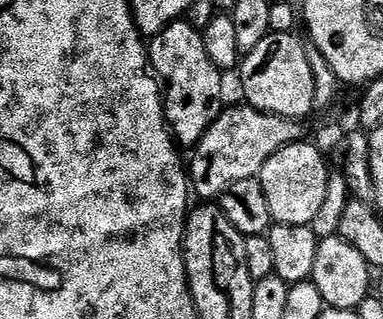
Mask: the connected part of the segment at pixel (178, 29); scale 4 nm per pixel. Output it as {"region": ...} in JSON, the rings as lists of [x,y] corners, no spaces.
{"region":[[[187,22],[170,23],[160,35],[154,36],[149,43],[149,54],[152,71],[165,84],[163,111],[167,114],[167,126],[184,148],[191,149],[223,112],[225,75],[217,65],[213,65],[213,61],[209,61],[202,30]]]}

